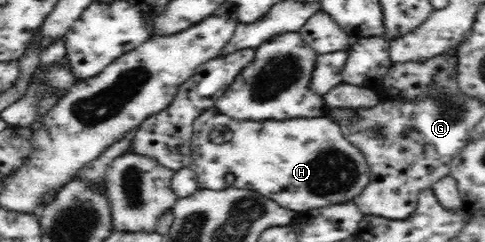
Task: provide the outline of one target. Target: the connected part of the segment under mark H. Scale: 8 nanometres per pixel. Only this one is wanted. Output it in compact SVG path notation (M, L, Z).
M209 109L195 119L190 151L188 167L195 171L200 189L221 191L227 187L247 187L293 211L311 211L354 201L371 179L371 168L363 152L341 135L341 127L327 117L233 121Z

